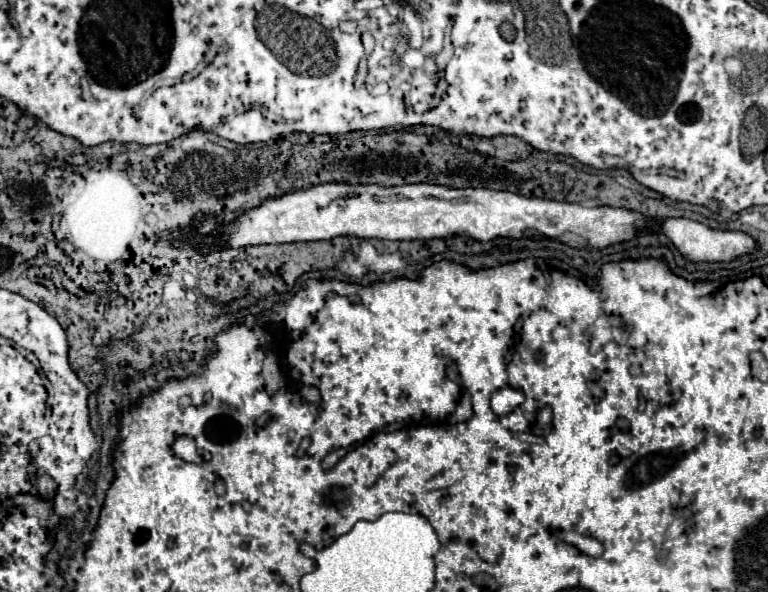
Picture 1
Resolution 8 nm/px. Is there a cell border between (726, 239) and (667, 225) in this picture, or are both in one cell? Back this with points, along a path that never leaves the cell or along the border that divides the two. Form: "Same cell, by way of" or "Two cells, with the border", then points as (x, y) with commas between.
Same cell, by way of (697, 235)

